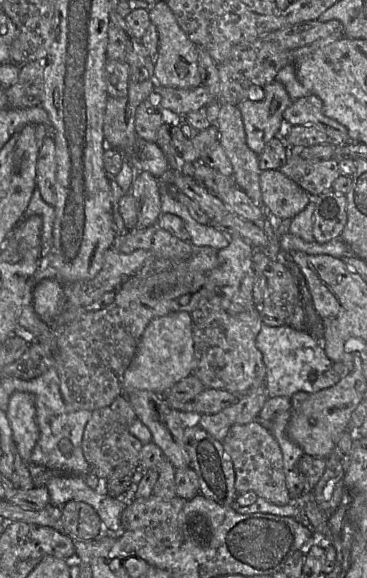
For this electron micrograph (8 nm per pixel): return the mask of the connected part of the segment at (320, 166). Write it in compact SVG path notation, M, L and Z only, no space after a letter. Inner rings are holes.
M290 150L286 163L279 171L293 180L311 197L318 197L333 188L334 182L342 176L339 160L307 160L296 150Z

